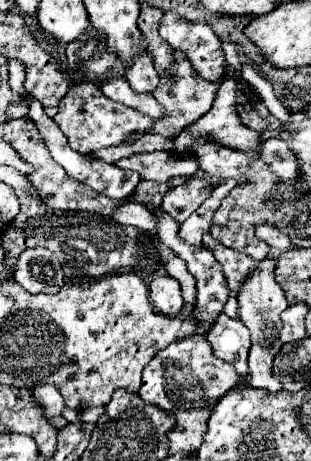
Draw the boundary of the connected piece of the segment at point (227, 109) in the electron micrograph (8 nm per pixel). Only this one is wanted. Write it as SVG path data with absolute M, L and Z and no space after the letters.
M225 78L219 92L217 92L217 98L215 98L215 104L213 108L209 110L209 114L205 114L203 118L199 118L197 122L193 122L191 126L187 126L177 138L175 138L175 152L179 154L191 154L191 146L195 140L201 140L201 142L217 142L221 146L227 146L227 148L235 148L235 150L247 150L251 152L251 158L259 158L259 144L261 144L261 134L255 132L255 130L249 130L247 126L241 124L239 116L237 116L237 110L235 110L235 92L237 92L237 82L233 78Z

